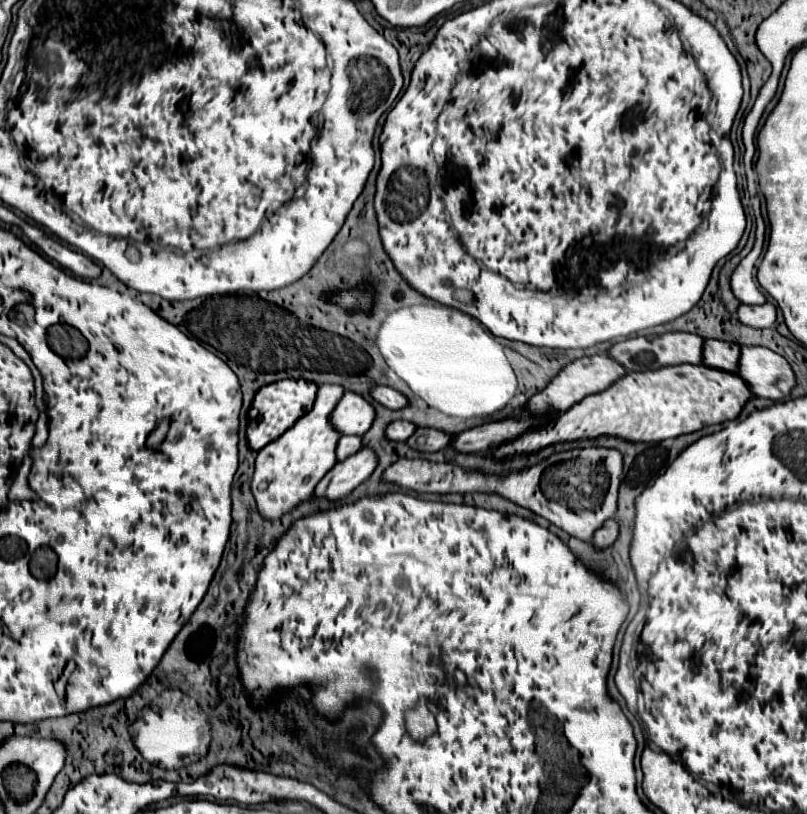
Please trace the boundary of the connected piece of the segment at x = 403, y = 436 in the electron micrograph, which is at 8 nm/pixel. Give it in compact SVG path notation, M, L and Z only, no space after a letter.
M398 420L398 422L392 422L388 428L386 428L386 436L390 440L408 440L414 432L418 430L416 424L410 424L406 420Z

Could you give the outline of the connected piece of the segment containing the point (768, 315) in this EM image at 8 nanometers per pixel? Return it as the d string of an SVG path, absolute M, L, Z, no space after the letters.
M772 304L764 306L746 306L738 308L738 320L752 328L772 328L776 322L776 308Z

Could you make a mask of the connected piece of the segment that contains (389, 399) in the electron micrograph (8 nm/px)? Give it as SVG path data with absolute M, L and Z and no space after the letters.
M376 386L376 388L372 388L372 396L382 406L386 406L390 410L402 410L402 408L408 406L408 398L402 392L398 392L394 388L388 388L388 386Z

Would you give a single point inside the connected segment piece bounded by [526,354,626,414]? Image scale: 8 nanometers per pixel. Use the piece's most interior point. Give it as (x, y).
(585, 376)

